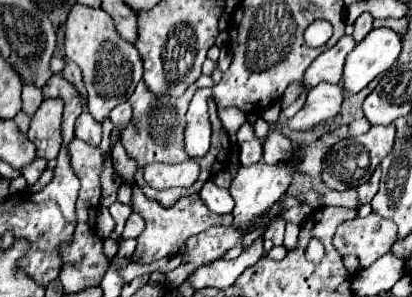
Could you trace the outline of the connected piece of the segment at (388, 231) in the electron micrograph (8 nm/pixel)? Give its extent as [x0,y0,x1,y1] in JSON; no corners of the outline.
[333,212,395,266]

